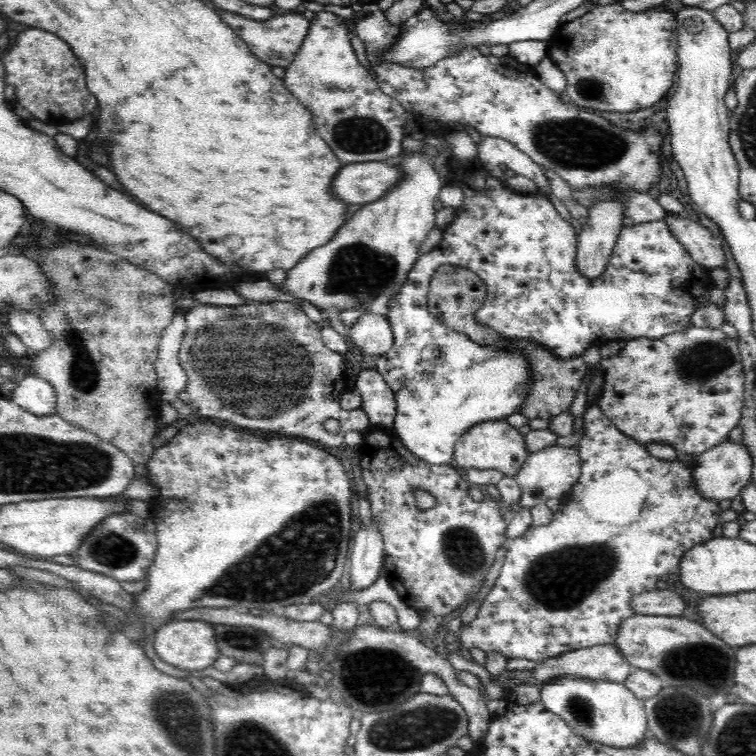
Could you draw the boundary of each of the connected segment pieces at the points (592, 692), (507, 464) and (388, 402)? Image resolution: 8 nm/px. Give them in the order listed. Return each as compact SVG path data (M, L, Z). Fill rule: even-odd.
M563 676L544 683L540 693L544 707L564 719L586 741L626 748L640 744L648 734L644 701L621 683Z
M490 420L472 426L457 440L453 452L456 464L462 468L501 470L506 477L516 476L528 455L525 435L518 433L518 428L512 428L505 421L500 420Z
M361 369L358 375L355 377L354 390L362 397L361 407L364 413L368 416L369 425L372 427L378 427L378 429L392 429L394 418L396 416L396 399L394 393L386 380L375 369Z

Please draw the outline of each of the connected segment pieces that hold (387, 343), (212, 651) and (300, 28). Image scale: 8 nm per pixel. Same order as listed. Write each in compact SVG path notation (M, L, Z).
M364 313L351 326L353 343L367 354L380 357L390 351L394 344L394 333L387 315Z
M174 620L168 624L161 624L152 636L154 637L154 648L164 662L181 669L188 668L190 670L190 668L213 666L216 662L220 652L215 634L211 624L206 624L206 621Z
M213 7L220 18L232 28L237 35L248 45L248 48L262 61L271 67L286 68L293 60L294 55L300 50L302 41L310 28L310 21L305 17L290 12L278 12L275 17L268 20L257 21L246 16L232 12L222 11Z

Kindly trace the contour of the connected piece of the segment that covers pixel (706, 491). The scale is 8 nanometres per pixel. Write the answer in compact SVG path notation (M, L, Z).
M729 439L718 446L698 454L693 463L693 480L696 491L710 500L728 500L736 498L746 486L752 484L752 455L743 443L733 443Z

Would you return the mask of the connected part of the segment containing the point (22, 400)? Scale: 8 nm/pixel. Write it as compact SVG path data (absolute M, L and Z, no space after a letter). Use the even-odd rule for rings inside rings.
M26 375L12 392L12 401L37 416L55 414L54 386L40 376Z

